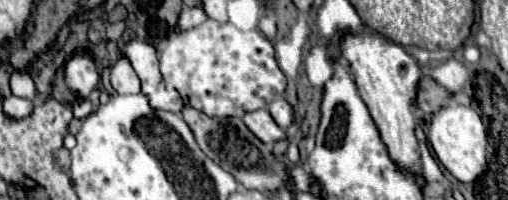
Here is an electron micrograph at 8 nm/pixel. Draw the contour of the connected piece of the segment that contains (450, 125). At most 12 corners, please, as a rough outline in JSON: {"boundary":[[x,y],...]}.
{"boundary":[[462,104],[436,108],[428,144],[460,182],[486,166],[484,122]]}

